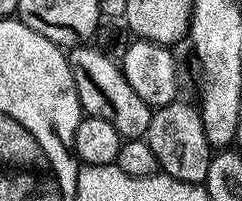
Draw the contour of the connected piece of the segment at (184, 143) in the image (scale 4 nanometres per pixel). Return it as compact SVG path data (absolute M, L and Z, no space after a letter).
M174 102L156 109L143 138L155 153L157 167L164 175L175 178L179 182L204 185L211 159L207 134L201 121L200 111L194 105L192 108L189 104L181 103Z

